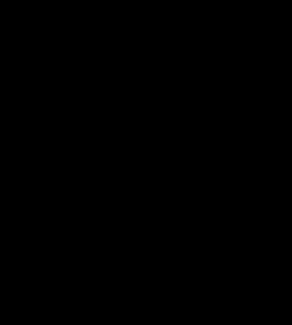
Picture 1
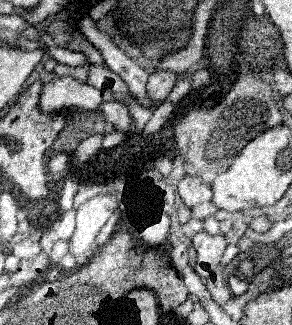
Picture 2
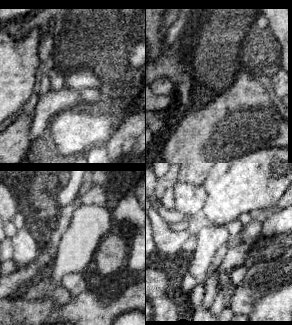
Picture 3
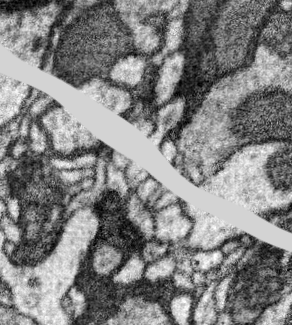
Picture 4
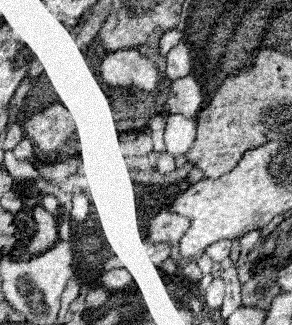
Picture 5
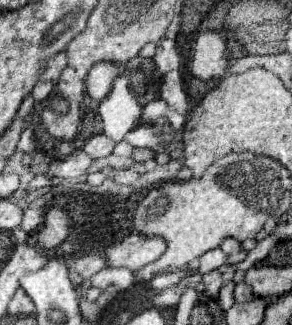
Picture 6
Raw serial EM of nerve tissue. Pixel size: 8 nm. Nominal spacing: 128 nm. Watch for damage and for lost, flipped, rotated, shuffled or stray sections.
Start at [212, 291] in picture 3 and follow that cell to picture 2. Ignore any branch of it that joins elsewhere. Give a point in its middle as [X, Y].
[200, 317]

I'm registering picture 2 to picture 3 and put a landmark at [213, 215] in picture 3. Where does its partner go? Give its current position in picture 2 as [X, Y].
[213, 219]

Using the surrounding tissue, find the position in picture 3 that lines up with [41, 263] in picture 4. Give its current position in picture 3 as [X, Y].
[46, 262]

